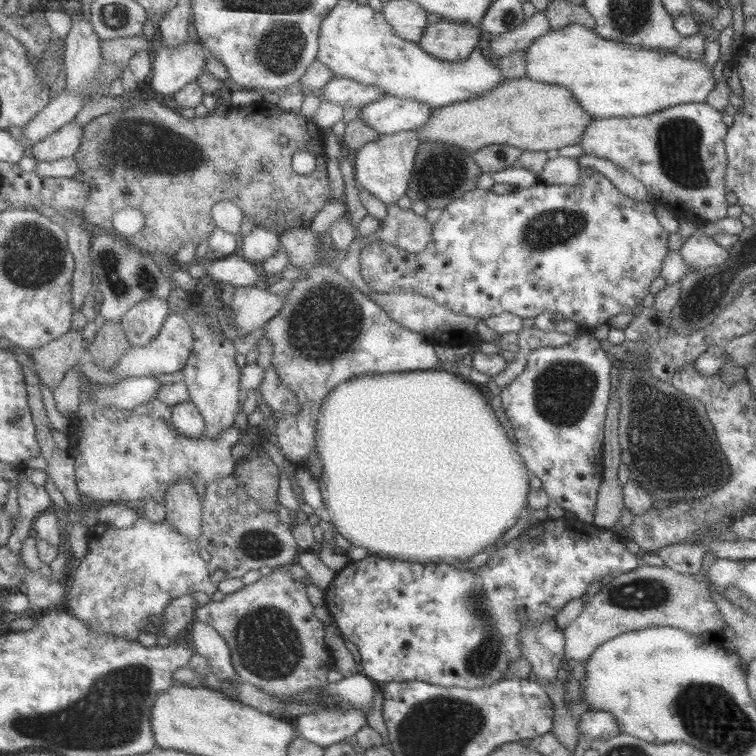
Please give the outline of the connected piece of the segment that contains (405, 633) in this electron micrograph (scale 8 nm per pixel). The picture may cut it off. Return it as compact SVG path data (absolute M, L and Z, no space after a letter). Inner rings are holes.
M561 516L558 519L548 517L542 521L529 523L529 526L517 538L489 550L487 564L477 568L475 572L459 570L459 568L449 566L449 564L437 564L435 566L435 564L419 564L419 562L399 562L399 560L380 558L377 555L370 554L363 560L350 562L344 570L338 573L331 587L325 591L325 606L328 608L333 624L338 627L344 638L354 643L359 649L364 666L363 674L378 684L419 680L437 686L453 687L456 685L467 689L487 688L494 682L499 682L505 678L505 670L508 670L513 661L520 658L521 647L520 642L518 642L518 634L522 624L534 624L534 622L554 619L558 610L561 610L565 603L585 595L587 586L591 582L601 580L603 576L612 576L614 579L616 576L630 572L642 564L639 559L640 556L629 554L624 543L625 540L611 529L603 530L603 528L593 526L592 522L586 523L574 517Z

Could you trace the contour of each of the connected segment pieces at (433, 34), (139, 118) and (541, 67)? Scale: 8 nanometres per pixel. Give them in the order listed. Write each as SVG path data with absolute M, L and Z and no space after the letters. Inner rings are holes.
M441 20L429 25L418 43L435 58L451 63L465 62L477 49L481 30L481 25Z
M131 98L127 106L117 107L85 125L84 141L74 156L80 166L74 177L87 183L91 202L80 212L89 227L110 232L114 230L112 216L117 211L123 207L137 207L145 213L146 225L138 236L129 240L130 243L144 253L161 252L169 256L177 254L187 242L198 245L210 238L219 227L211 216L219 200L235 202L243 208L246 217L252 218L255 226L280 234L292 228L309 228L327 201L332 199L323 136L323 129L310 117L281 111L277 105L264 102L232 107L224 116L210 113L204 118L189 119L157 100ZM281 136L288 139L284 146L279 142ZM303 149L317 157L315 172L307 176L294 172L292 165L294 154Z
M578 24L550 28L524 50L524 77L565 87L593 118L643 117L686 102L703 103L715 87L711 68L706 68L703 57L689 59L605 40L593 29Z

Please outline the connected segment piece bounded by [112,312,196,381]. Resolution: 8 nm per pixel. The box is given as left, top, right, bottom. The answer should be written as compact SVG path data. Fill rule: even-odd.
M171 313L159 337L147 347L132 347L123 355L118 365L112 371L113 374L121 376L121 381L131 377L153 376L154 374L171 374L183 371L191 353L196 346L195 331L184 314Z

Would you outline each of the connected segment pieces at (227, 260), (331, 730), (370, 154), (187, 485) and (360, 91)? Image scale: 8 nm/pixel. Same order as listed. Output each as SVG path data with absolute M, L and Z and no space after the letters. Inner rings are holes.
M242 254L219 257L212 262L202 261L206 266L205 275L216 283L229 283L234 287L259 286L263 281L257 274L255 263L249 262Z
M325 710L321 714L307 714L295 721L299 736L327 748L355 736L367 725L362 710Z
M411 130L389 135L383 134L379 139L368 142L351 159L357 186L368 191L385 205L397 204L408 193L422 143L420 134Z
M181 479L173 482L165 503L168 508L167 521L172 522L187 538L198 541L203 534L204 501L199 498L197 488L191 481Z
M333 78L320 93L322 100L334 105L340 105L343 109L361 108L369 103L385 96L381 89L375 86L363 85L347 78Z

